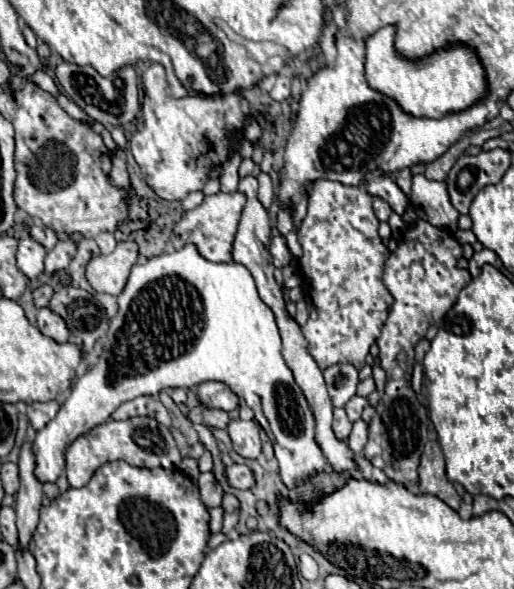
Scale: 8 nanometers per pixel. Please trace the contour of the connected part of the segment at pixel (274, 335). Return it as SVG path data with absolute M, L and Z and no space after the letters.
M188 245L180 251L152 257L144 265L134 265L124 291L118 295L118 305L118 313L110 319L108 341L100 361L88 367L88 371L74 383L58 415L36 433L32 453L36 457L34 475L40 483L56 483L66 469L68 445L92 427L108 421L112 411L124 401L132 401L140 395L156 395L168 387L196 387L204 381L222 381L234 391L242 391L256 421L274 443L274 453L286 487L294 487L302 483L306 475L326 467L326 457L316 443L314 413L294 381L292 369L282 357L282 339L274 315L258 297L256 283L244 265L206 261L198 255L196 247Z

